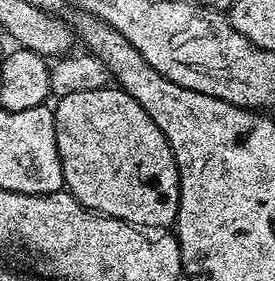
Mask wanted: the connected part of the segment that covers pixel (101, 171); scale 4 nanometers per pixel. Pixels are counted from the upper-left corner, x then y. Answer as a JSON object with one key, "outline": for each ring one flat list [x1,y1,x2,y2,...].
{"outline":[[107,85,100,89,92,89,88,93,68,93,61,96,57,103,58,107,55,106,53,108,54,128,56,129,56,141,58,142,58,156,62,162,62,181,65,190,81,201,90,211,96,211,100,215,119,219,139,229,154,229,150,227,162,227,158,229,169,228,166,226,169,223,171,226,178,218,178,166,174,160,172,149,164,137,164,133,154,124,152,117,148,117,148,113,144,113,144,109,140,109,137,101,127,91,123,91,117,85]]}

